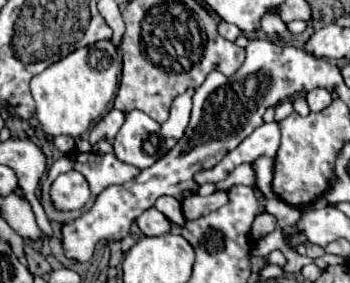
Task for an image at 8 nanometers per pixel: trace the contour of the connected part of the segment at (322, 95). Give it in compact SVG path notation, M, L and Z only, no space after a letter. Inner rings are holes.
M315 88L311 92L307 92L307 104L311 108L311 112L319 112L323 108L327 108L333 102L331 92L327 92L325 88Z

